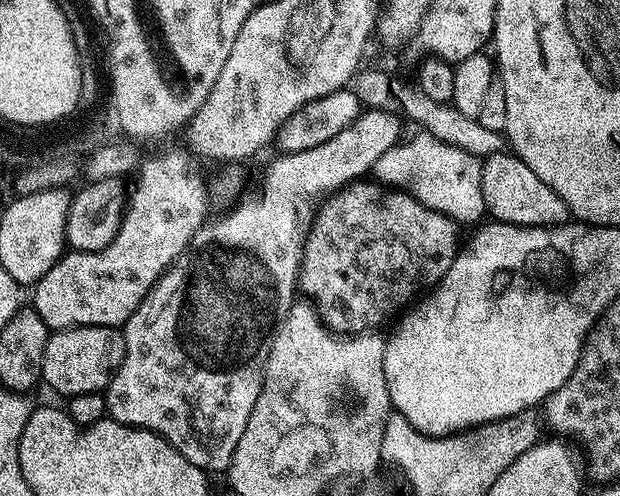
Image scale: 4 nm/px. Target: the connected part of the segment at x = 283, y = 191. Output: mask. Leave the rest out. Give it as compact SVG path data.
M369 108L361 111L360 117L354 122L350 122L350 126L346 126L346 130L338 130L338 134L334 134L334 138L330 138L330 142L322 142L322 146L310 146L310 150L277 155L277 160L265 170L264 177L260 180L260 189L257 192L250 193L251 191L249 191L247 194L241 195L239 201L233 203L225 211L229 211L225 216L220 216L217 220L209 219L203 228L192 233L192 241L181 256L172 261L167 272L160 277L159 282L148 292L147 298L140 303L138 310L134 310L134 314L122 326L124 357L116 367L116 371L113 372L112 379L108 381L108 387L103 393L104 406L111 419L116 420L119 424L128 424L132 428L145 428L156 432L170 446L174 446L174 450L178 450L178 454L182 454L182 458L186 458L186 462L198 466L206 474L227 473L228 468L232 465L234 450L238 446L238 438L242 438L242 430L246 428L246 422L250 420L250 410L254 408L254 402L258 400L260 386L264 381L264 363L270 354L270 346L272 345L272 335L276 333L284 313L294 302L295 296L292 295L297 295L300 259L304 257L304 239L308 236L316 209L333 192L343 188L346 184L367 177L375 169L378 158L382 158L382 154L386 154L386 150L390 150L401 139L400 124L402 125L401 117L395 111Z

